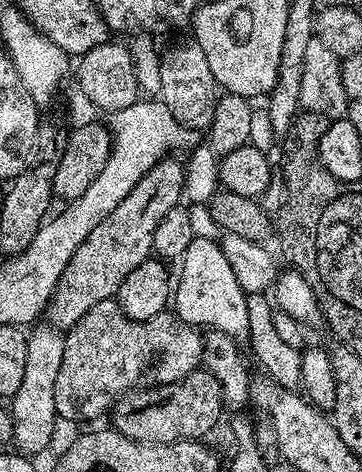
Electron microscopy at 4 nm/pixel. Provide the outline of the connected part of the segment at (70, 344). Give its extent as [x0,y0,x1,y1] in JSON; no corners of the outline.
[55,300,205,422]

